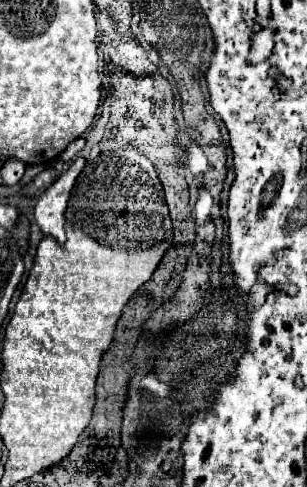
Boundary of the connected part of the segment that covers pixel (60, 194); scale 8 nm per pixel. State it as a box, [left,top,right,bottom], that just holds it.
[34,158,84,244]

